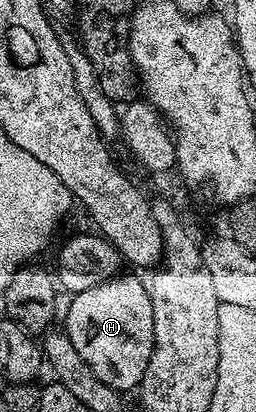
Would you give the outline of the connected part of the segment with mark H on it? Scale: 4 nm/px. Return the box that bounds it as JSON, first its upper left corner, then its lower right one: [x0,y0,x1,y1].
[65,276,155,392]

